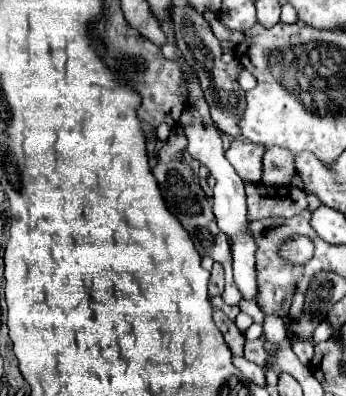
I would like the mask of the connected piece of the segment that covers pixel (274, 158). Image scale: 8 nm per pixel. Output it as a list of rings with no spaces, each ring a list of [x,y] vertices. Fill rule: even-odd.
[[[284,149],[265,151],[262,160],[263,175],[261,182],[266,186],[286,187],[294,173],[294,157]]]

